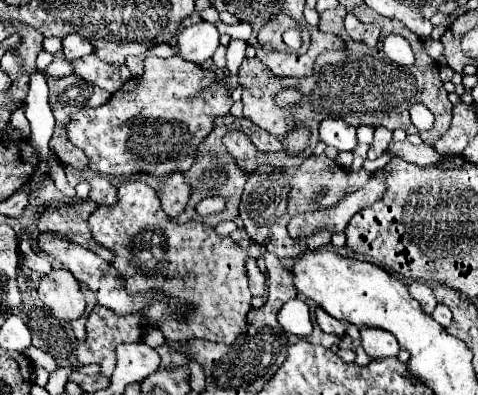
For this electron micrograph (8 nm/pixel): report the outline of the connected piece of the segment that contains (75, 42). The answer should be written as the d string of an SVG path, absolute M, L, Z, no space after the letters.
M72 33L72 35L62 39L62 51L64 51L64 57L68 61L74 61L74 59L80 59L84 55L90 55L92 53L92 45L90 45L88 39Z

